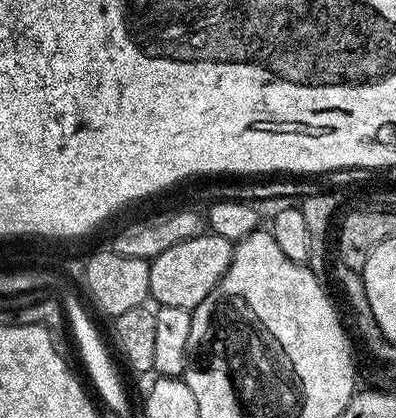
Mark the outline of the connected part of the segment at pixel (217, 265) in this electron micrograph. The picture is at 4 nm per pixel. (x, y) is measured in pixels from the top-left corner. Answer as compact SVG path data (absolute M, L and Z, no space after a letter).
M205 233L198 237L190 237L186 241L178 241L178 245L170 245L170 249L158 253L158 257L150 260L149 296L162 307L174 305L178 309L192 311L218 285L218 281L226 273L232 260L233 240Z

